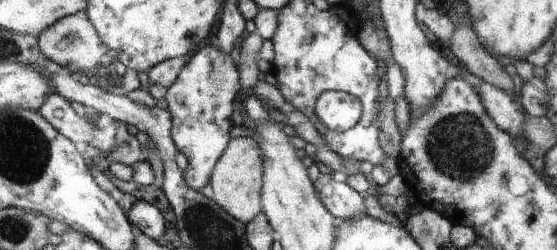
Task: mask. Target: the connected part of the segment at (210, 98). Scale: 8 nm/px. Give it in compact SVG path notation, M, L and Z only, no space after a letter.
M208 44L191 56L184 64L177 81L165 91L167 110L171 115L171 138L176 149L188 160L183 176L190 189L194 191L201 192L210 182L220 157L230 145L230 129L234 125L232 113L238 91L240 81L236 65L232 63L228 54L212 44Z

